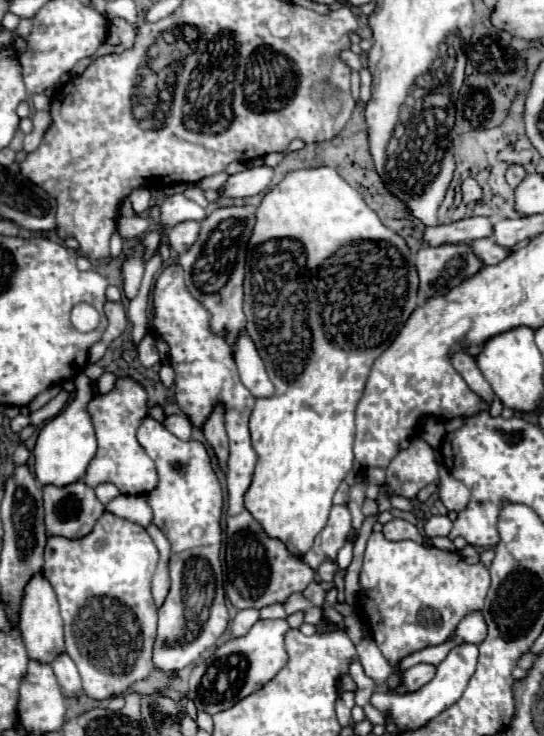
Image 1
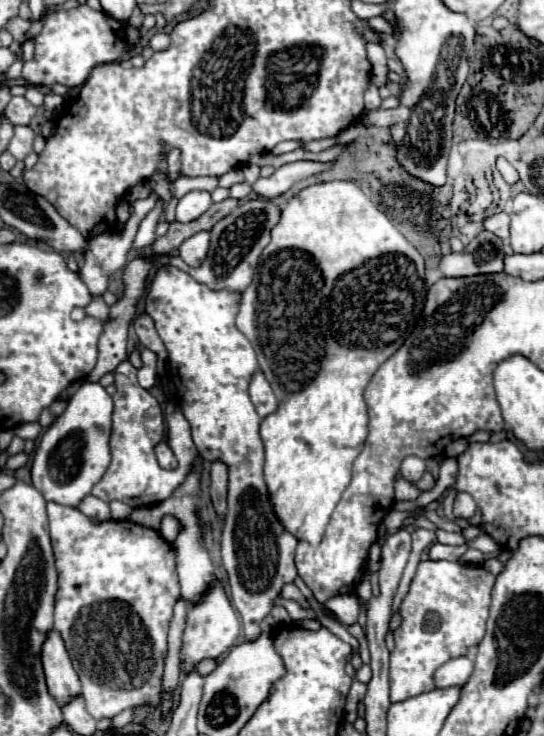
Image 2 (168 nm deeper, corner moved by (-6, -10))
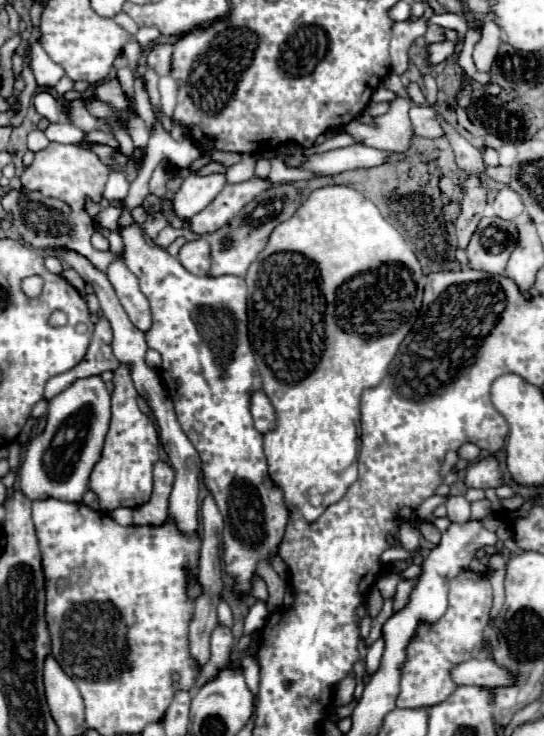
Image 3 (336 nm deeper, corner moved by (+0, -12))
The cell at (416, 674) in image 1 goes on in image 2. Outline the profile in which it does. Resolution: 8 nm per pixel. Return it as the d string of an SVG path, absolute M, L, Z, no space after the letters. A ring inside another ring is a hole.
M467 656L449 660L435 672L435 682L439 688L451 688L451 686L463 686L471 674L475 672L475 662Z

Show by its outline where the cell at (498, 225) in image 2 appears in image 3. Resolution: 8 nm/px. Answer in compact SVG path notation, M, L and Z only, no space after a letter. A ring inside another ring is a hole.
M505 188L497 194L497 198L493 200L493 214L501 216L503 220L513 220L517 214L523 212L523 202L521 196L517 192L513 192L511 188Z

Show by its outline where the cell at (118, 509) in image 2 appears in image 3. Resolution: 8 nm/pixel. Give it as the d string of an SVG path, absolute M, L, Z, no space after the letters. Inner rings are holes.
M125 506L115 508L113 512L109 512L109 516L111 516L117 524L121 524L121 526L129 526L129 524L133 522L133 518L131 518L131 508L125 508Z

